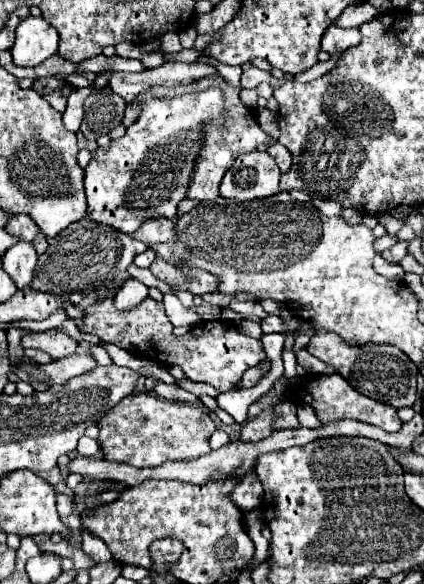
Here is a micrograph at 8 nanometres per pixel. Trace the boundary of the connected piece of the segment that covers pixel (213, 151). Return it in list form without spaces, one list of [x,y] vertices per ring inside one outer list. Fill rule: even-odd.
[[[220,74],[210,76],[210,78],[202,78],[200,82],[192,82],[186,86],[176,86],[176,88],[166,88],[166,86],[154,86],[148,92],[138,94],[132,102],[126,104],[126,112],[122,118],[122,124],[128,128],[132,122],[136,122],[136,118],[140,116],[142,110],[142,102],[144,98],[174,98],[180,94],[192,94],[192,92],[200,92],[200,90],[208,90],[208,88],[220,88],[224,92],[224,118],[220,122],[210,122],[208,126],[204,126],[204,146],[200,150],[200,158],[196,160],[196,170],[192,172],[192,182],[188,184],[188,198],[190,200],[198,200],[198,202],[212,202],[218,196],[218,186],[222,182],[222,176],[226,174],[226,170],[232,166],[232,162],[246,152],[256,150],[258,144],[274,144],[273,141],[256,122],[256,114],[246,108],[240,100],[240,88],[232,88]]]

